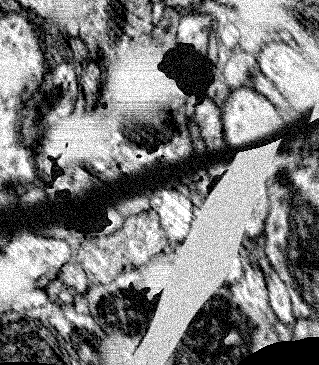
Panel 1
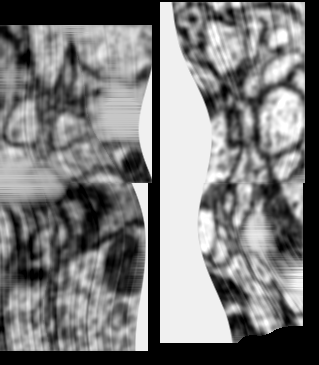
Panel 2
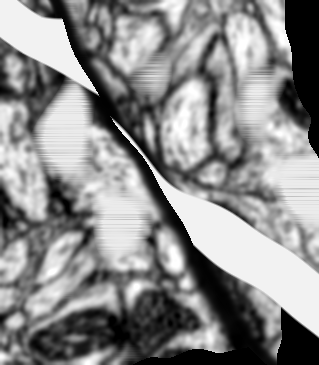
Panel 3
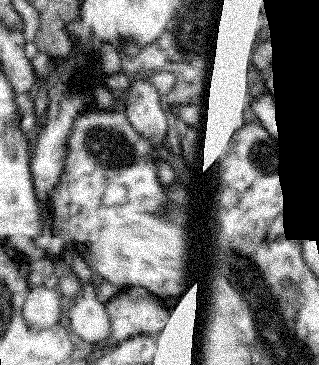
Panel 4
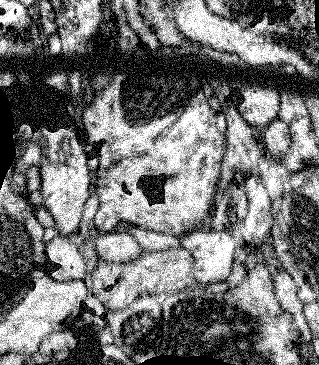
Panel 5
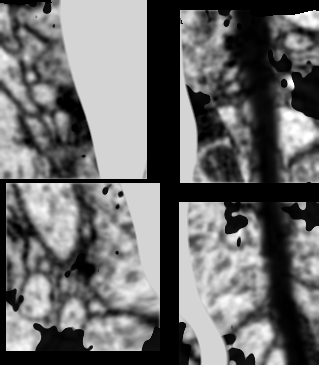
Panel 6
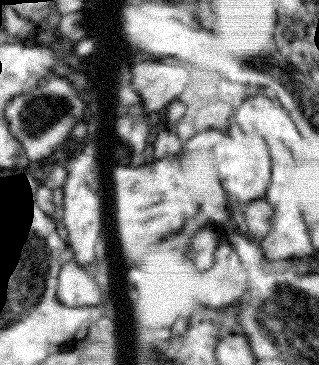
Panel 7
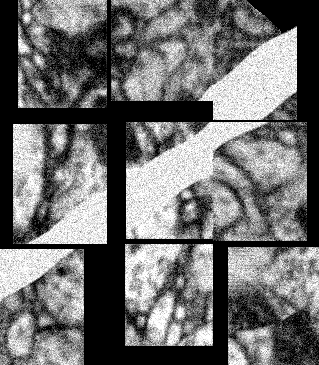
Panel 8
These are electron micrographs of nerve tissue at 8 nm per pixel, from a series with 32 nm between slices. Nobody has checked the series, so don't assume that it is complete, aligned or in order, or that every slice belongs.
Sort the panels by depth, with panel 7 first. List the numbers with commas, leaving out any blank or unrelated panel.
7, 5, 1, 2, 3, 6, 8, 4

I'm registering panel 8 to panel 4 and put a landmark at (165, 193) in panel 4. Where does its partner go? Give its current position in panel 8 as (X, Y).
(180, 211)

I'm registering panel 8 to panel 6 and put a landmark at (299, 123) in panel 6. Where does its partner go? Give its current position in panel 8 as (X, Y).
(287, 160)

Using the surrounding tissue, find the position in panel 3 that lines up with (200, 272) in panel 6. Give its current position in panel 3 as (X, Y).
(105, 176)

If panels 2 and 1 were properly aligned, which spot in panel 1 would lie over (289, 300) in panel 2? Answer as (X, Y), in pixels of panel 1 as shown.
(302, 331)

